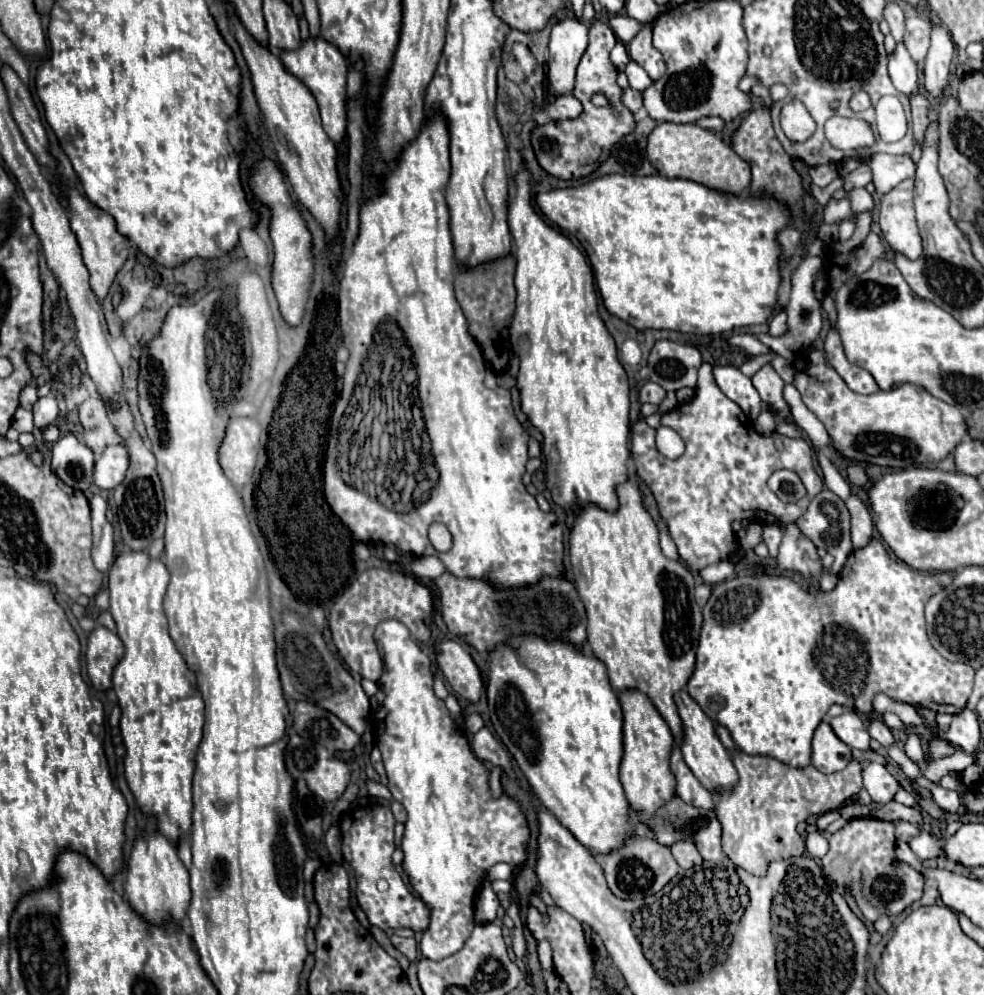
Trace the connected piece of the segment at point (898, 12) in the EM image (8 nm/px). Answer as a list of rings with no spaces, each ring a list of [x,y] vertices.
[[[887,1],[885,11],[883,11],[883,17],[887,19],[887,23],[889,23],[889,27],[891,27],[891,35],[893,35],[893,39],[895,39],[897,43],[903,41],[903,31],[905,31],[903,9],[901,9],[895,1]]]

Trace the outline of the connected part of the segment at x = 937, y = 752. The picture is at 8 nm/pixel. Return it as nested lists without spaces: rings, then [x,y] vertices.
[[[937,737],[929,739],[929,755],[931,759],[941,759],[941,757],[951,757],[955,753],[955,747],[947,741],[941,741]]]

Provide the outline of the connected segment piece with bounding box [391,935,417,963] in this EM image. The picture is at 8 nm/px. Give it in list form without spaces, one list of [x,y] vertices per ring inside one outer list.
[[[393,935],[393,937],[391,937],[391,943],[393,943],[393,947],[399,949],[411,963],[417,961],[417,941],[415,941],[415,939],[403,939],[403,937]]]

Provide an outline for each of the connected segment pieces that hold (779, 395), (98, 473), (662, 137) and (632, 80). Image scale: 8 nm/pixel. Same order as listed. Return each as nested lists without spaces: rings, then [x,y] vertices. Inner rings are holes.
[[[763,365],[753,377],[751,377],[757,393],[765,403],[769,403],[779,415],[787,417],[789,415],[789,405],[783,399],[783,379],[771,369],[771,365]]]
[[[111,445],[95,459],[93,483],[99,489],[115,489],[123,481],[127,467],[129,467],[127,449],[123,445]]]
[[[659,123],[647,139],[647,159],[665,177],[679,177],[699,181],[709,189],[719,189],[721,193],[743,195],[751,183],[749,163],[733,153],[733,149],[723,143],[709,129],[701,129],[695,123]]]
[[[629,61],[629,63],[627,63],[625,73],[627,73],[627,77],[629,77],[629,87],[635,89],[635,91],[645,91],[645,89],[653,83],[651,77],[647,75],[647,71],[645,71],[641,65],[637,65],[635,61]]]

